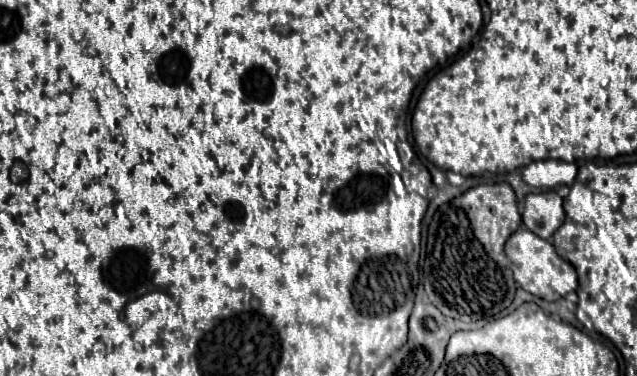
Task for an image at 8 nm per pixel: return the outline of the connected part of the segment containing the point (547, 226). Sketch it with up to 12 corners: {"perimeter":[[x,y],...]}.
{"perimeter":[[555,191],[525,197],[523,225],[549,239],[565,221]]}

